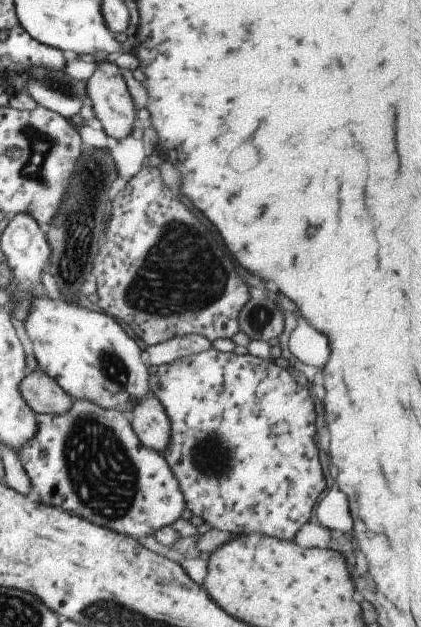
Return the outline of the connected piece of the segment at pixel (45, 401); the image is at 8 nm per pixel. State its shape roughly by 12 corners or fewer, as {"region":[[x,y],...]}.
{"region":[[43,371],[19,386],[38,414],[65,414],[71,396]]}

